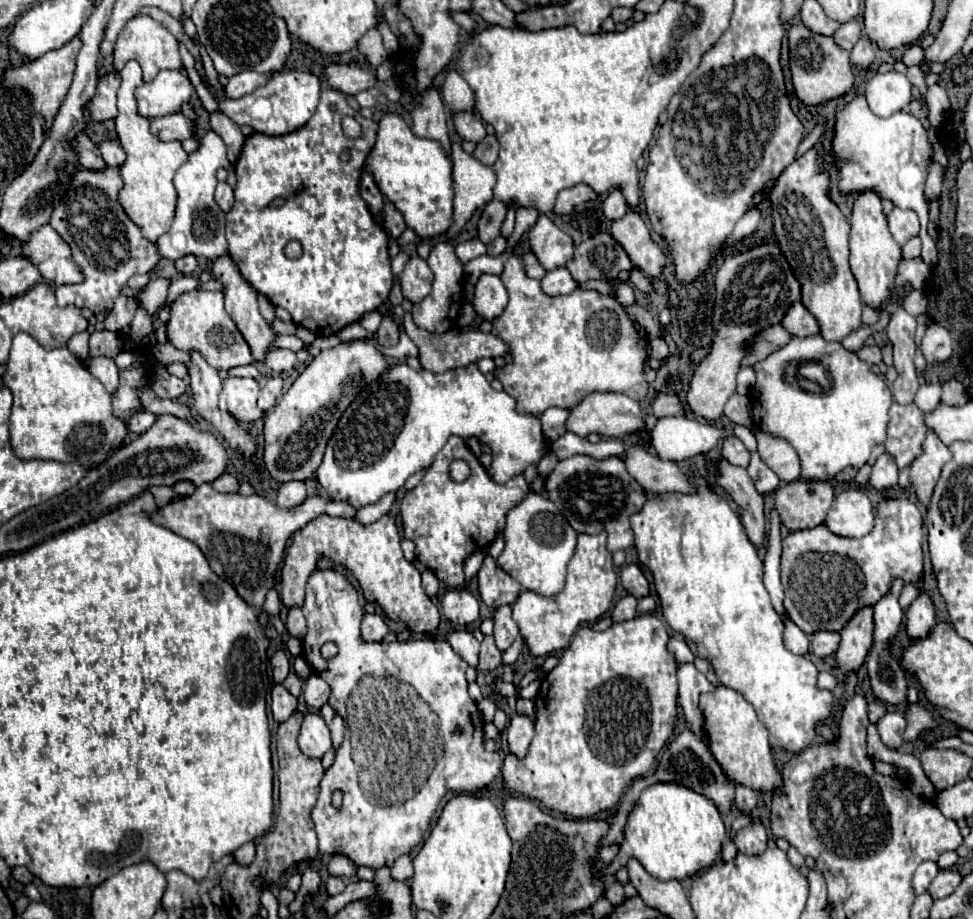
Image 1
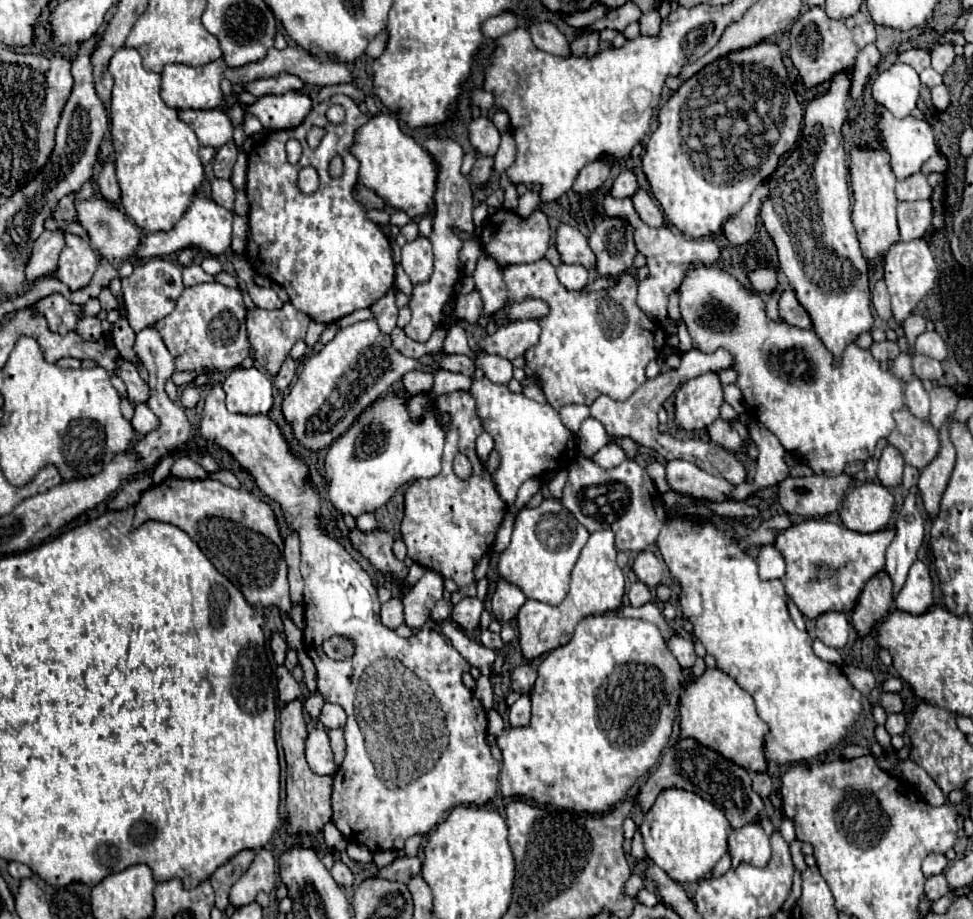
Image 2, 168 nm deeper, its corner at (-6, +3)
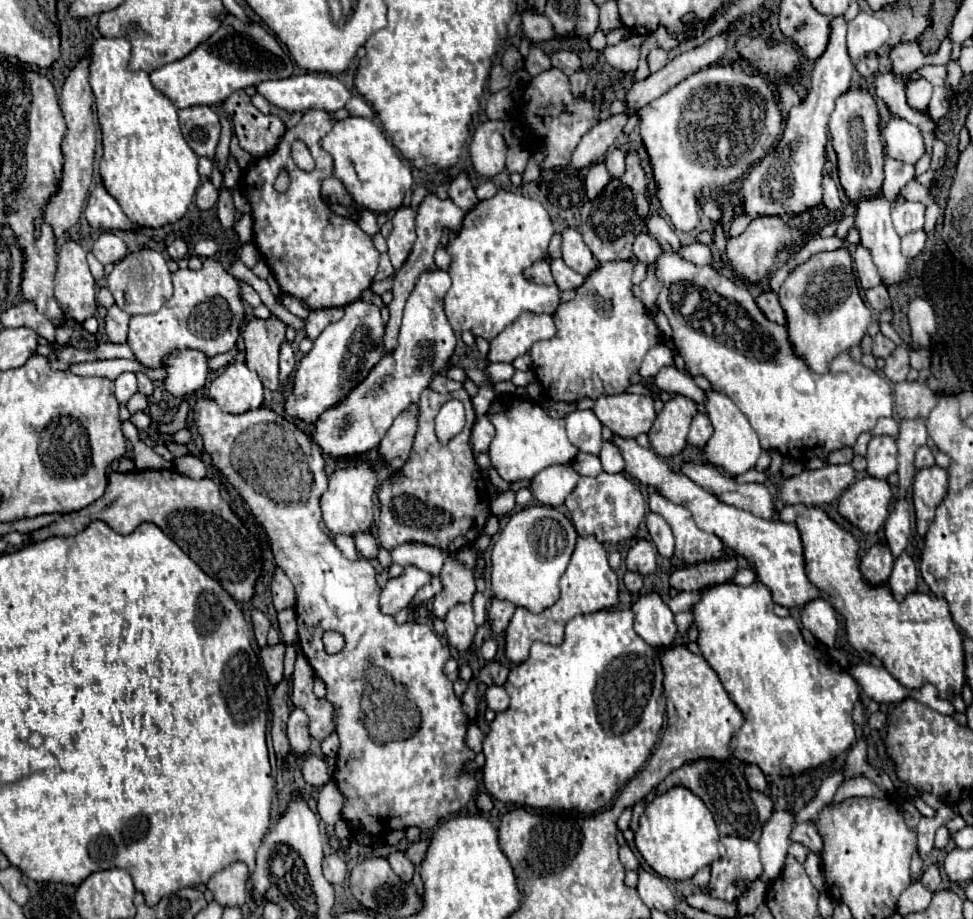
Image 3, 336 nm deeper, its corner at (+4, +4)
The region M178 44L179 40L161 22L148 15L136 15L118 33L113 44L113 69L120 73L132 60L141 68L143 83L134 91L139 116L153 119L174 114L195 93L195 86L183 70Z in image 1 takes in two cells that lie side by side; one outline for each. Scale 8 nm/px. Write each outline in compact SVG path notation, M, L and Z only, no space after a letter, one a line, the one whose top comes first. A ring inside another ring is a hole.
M136 15L118 33L113 44L113 69L120 73L127 62L134 60L141 68L143 83L152 82L162 70L183 69L178 44L179 40L161 22L148 15Z
M183 69L162 70L152 82L142 83L134 91L137 114L149 119L174 114L194 93L195 86Z

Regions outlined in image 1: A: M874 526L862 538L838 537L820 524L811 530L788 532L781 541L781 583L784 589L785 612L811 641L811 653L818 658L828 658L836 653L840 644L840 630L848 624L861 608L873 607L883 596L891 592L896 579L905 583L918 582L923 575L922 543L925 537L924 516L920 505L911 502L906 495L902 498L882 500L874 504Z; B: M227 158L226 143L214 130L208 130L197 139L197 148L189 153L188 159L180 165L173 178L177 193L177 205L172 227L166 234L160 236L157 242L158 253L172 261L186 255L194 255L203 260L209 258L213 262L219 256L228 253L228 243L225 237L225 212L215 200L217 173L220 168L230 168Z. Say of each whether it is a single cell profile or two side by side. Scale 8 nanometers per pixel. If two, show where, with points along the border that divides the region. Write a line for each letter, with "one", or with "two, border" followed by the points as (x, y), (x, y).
A: two, border (838, 632), (821, 630), (816, 631), (809, 637)
B: one

